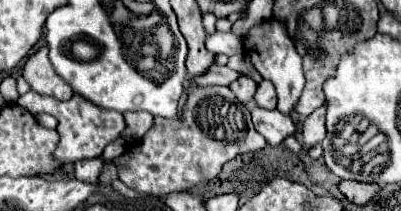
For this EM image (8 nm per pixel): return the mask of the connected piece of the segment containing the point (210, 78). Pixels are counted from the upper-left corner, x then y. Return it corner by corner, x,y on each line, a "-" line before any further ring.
213,66
209,68
207,74
203,76
197,76
197,78
191,78
193,82
197,82
199,86
229,86
231,82
235,82
237,78
241,78
243,74
237,72
237,70
231,70
229,66

